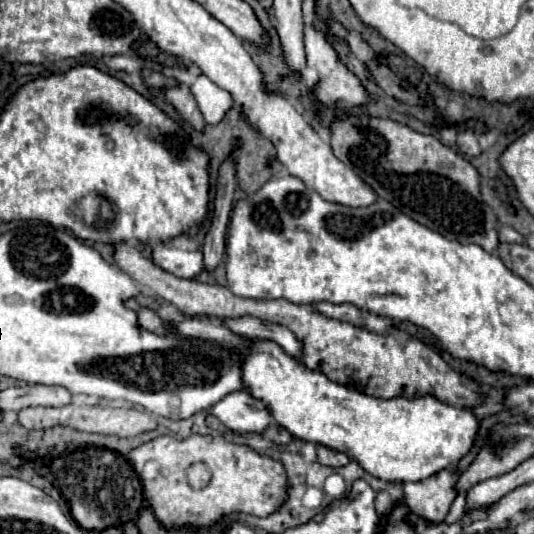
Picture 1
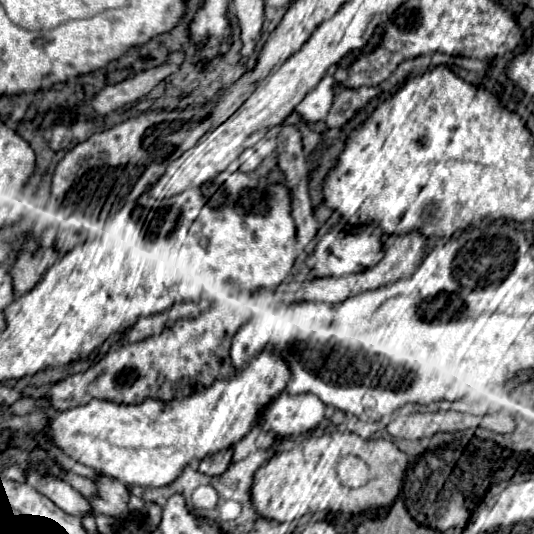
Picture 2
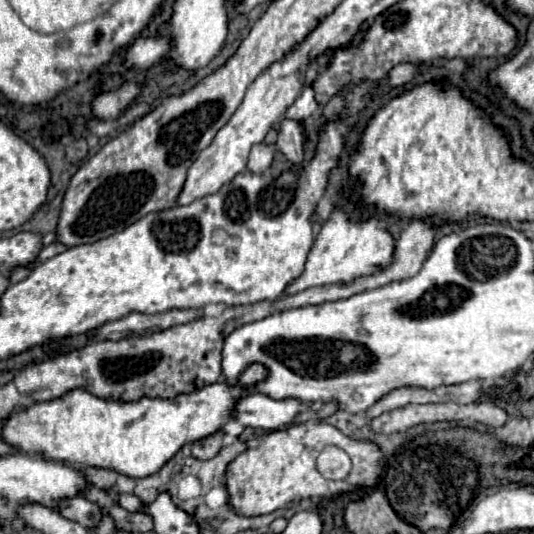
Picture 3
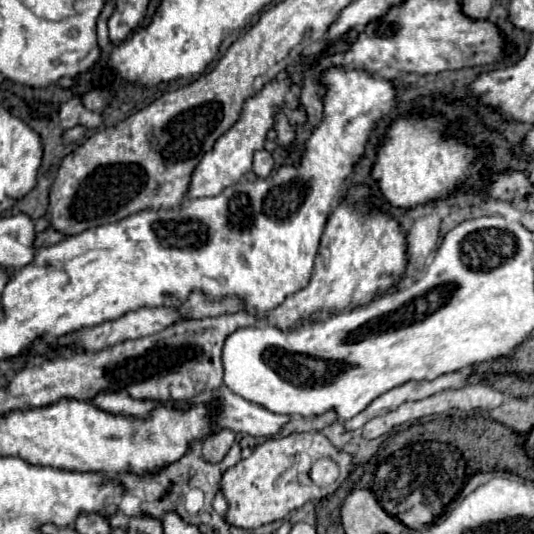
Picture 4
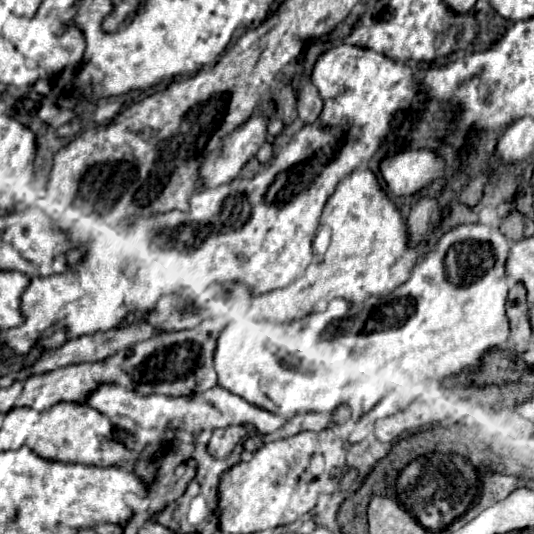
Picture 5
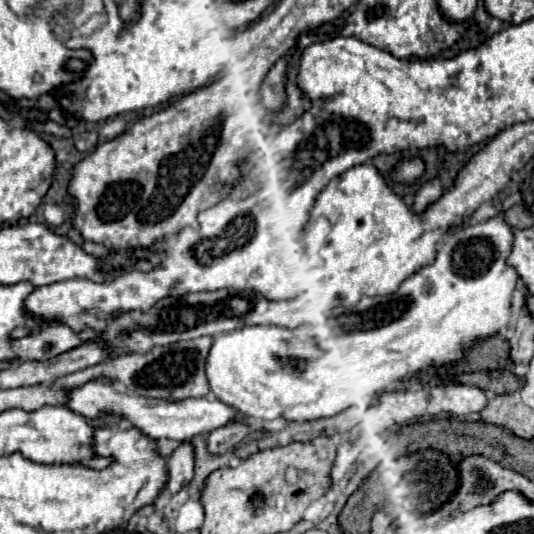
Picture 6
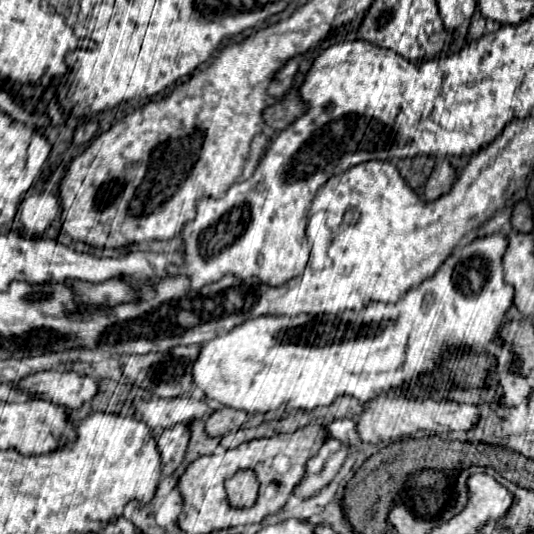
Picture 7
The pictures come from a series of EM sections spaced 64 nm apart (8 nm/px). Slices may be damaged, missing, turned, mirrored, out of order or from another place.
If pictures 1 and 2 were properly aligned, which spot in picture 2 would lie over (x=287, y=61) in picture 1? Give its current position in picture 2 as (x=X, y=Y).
(x=253, y=68)

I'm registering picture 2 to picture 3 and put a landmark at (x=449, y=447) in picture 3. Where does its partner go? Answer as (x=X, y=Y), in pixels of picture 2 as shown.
(x=459, y=448)

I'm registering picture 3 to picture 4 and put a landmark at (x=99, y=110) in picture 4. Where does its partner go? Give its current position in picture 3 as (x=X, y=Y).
(x=101, y=120)

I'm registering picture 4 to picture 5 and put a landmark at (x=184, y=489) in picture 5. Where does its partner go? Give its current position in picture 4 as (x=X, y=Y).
(x=180, y=488)

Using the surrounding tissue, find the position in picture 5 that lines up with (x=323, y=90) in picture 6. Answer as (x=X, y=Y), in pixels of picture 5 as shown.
(x=326, y=93)

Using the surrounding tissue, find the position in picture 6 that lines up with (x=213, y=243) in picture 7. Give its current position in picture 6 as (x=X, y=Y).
(x=214, y=254)

